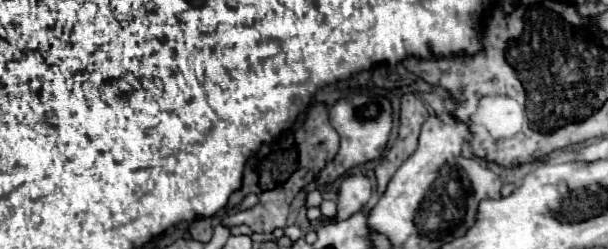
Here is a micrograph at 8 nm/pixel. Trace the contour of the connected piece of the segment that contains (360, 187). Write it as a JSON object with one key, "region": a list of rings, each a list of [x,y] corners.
{"region":[[[349,175],[343,179],[339,187],[339,201],[337,201],[337,219],[349,219],[351,215],[359,213],[371,199],[373,187],[365,175]]]}

